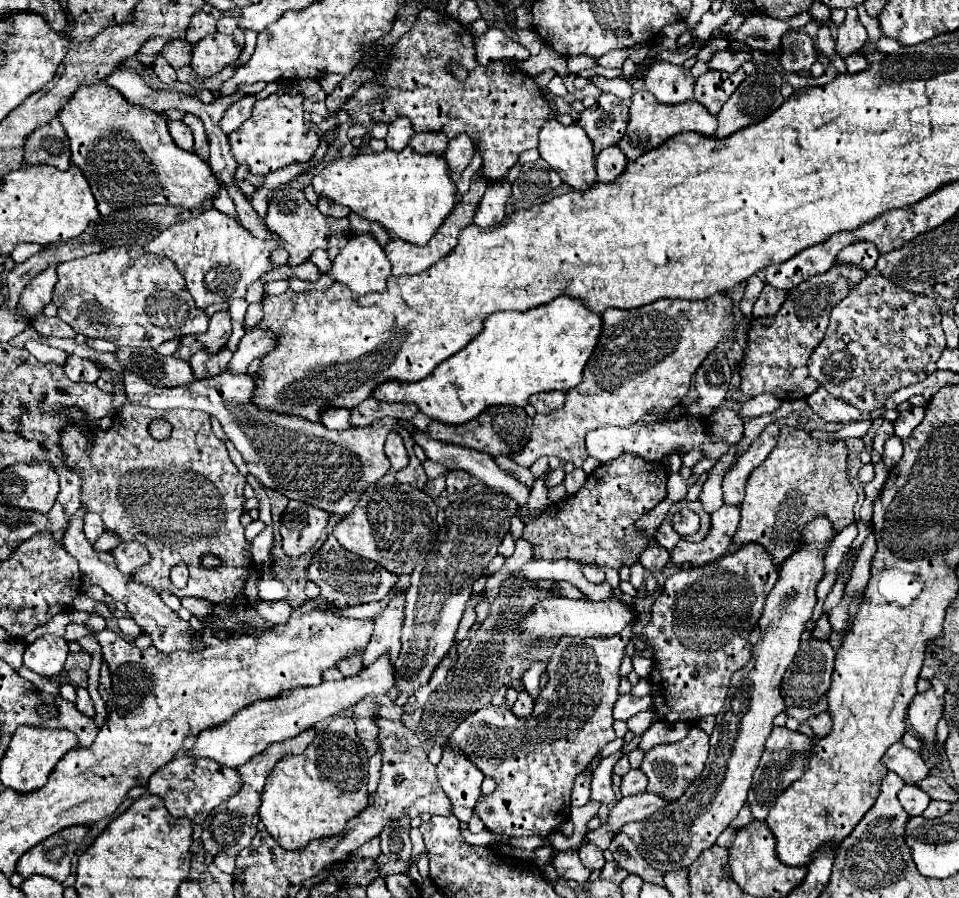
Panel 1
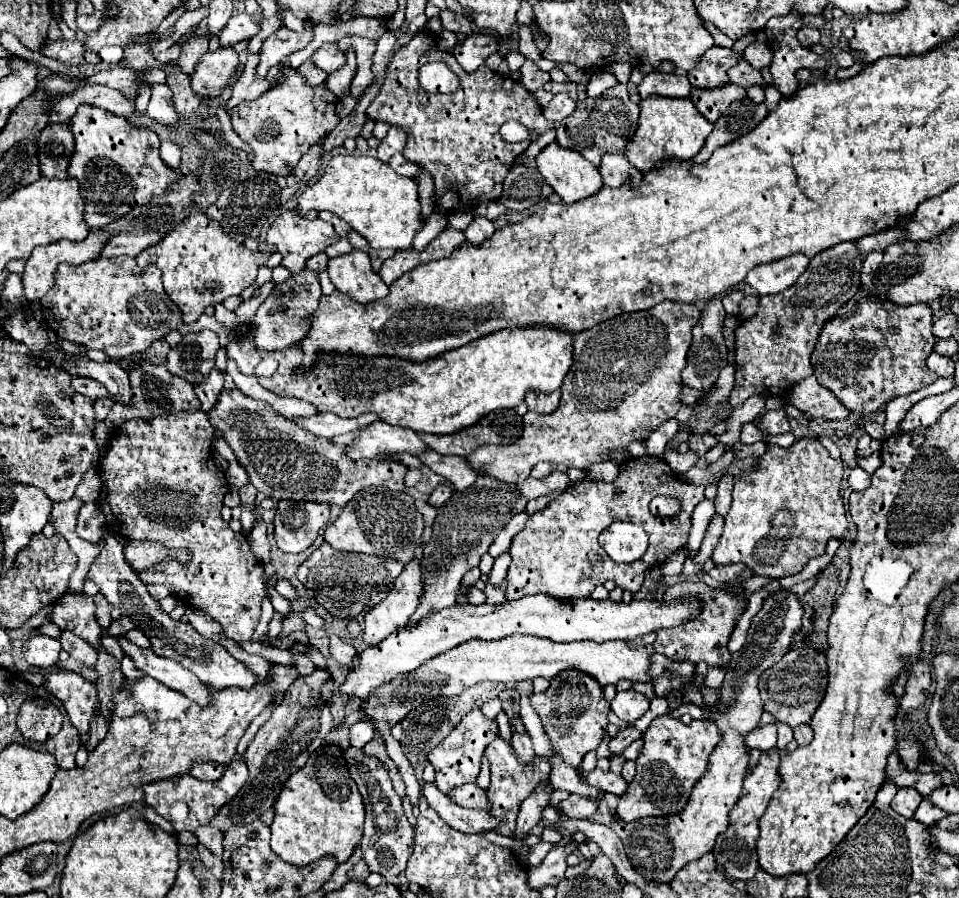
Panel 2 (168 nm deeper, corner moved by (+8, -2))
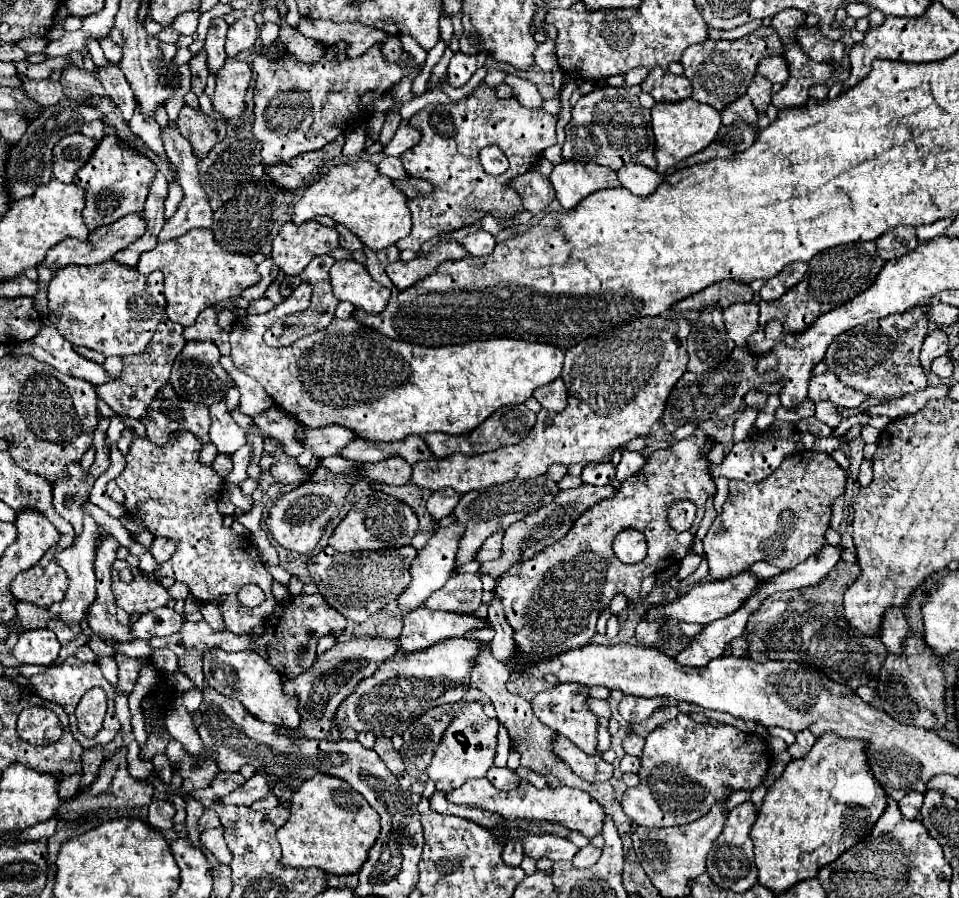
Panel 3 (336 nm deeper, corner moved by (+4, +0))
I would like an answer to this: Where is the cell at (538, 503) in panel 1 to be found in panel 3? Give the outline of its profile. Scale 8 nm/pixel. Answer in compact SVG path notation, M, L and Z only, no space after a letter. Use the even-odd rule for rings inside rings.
M499 532L499 534L491 536L487 542L483 542L483 546L479 548L479 552L475 554L475 560L477 560L479 564L483 564L483 562L489 562L489 560L499 558L501 540L503 540L503 532Z

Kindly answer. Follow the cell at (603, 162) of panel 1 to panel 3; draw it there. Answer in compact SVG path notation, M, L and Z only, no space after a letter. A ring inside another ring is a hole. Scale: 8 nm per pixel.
M625 164L623 168L617 170L617 176L619 176L621 186L631 190L637 196L649 196L663 182L661 174L639 164L631 164L631 166Z

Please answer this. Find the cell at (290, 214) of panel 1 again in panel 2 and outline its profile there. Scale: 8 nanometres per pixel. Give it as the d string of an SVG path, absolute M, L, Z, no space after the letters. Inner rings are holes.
M285 210L285 212L271 224L271 228L267 230L265 240L267 240L269 244L275 244L275 248L283 254L281 266L285 266L285 268L287 268L289 272L293 272L293 274L299 274L299 272L305 268L307 258L311 258L311 256L323 252L327 246L335 244L335 242L339 240L339 236L335 234L331 222L325 222L325 220L321 220L321 218L307 220L305 216L299 216L297 210Z

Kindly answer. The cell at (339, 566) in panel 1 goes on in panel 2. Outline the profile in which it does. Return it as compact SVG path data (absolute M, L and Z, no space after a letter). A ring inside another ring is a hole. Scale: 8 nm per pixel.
M323 542L297 570L299 582L309 590L309 594L331 614L339 618L355 618L365 612L365 608L379 604L391 590L395 578L403 572L401 562L391 562L385 558L375 558L367 554L339 552Z

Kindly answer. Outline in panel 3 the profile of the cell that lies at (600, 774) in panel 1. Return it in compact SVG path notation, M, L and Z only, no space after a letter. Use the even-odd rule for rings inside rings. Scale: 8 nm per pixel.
M477 778L477 780L467 780L463 786L459 786L455 792L447 794L451 802L455 804L475 804L475 806L483 806L491 812L499 812L503 818L507 820L539 820L539 822L549 822L549 824L559 824L567 830L575 830L581 832L585 838L593 838L599 836L603 830L603 822L605 822L605 814L599 806L599 802L591 796L587 796L587 792L579 790L579 788L567 788L567 786L559 786L559 788L535 788L533 784L527 784L527 780L519 780L517 788L513 790L497 790L487 778Z

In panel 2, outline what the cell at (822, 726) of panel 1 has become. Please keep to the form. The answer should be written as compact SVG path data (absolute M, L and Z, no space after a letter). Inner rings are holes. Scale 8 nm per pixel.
M801 724L795 728L795 740L799 746L807 746L813 740L813 728L809 724Z

